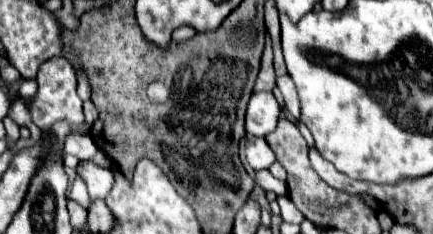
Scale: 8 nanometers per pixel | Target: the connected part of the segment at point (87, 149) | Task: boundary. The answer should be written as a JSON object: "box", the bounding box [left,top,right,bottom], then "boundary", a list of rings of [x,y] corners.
{"box":[65,135,97,161],"boundary":[[[69,135],[69,139],[65,139],[65,153],[71,153],[83,161],[97,153],[97,145],[89,135]]]}

